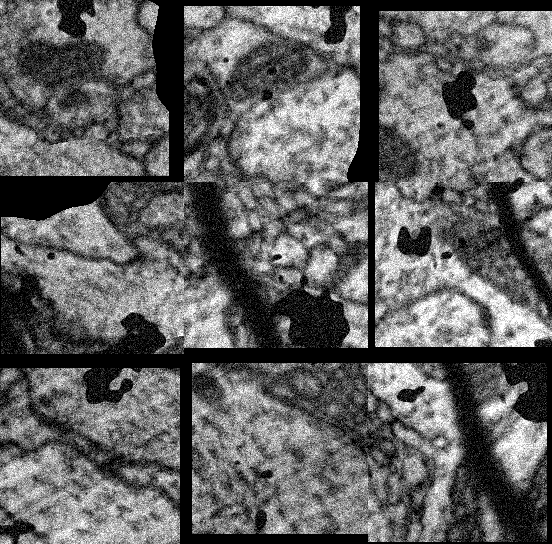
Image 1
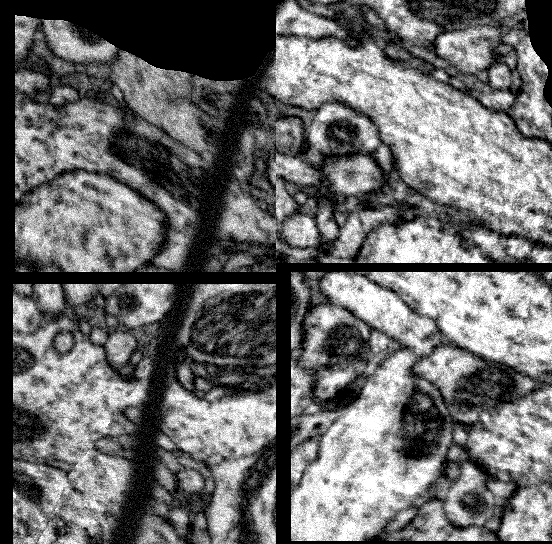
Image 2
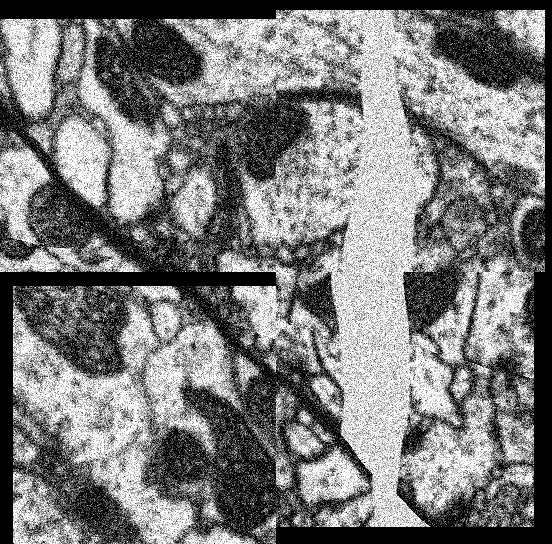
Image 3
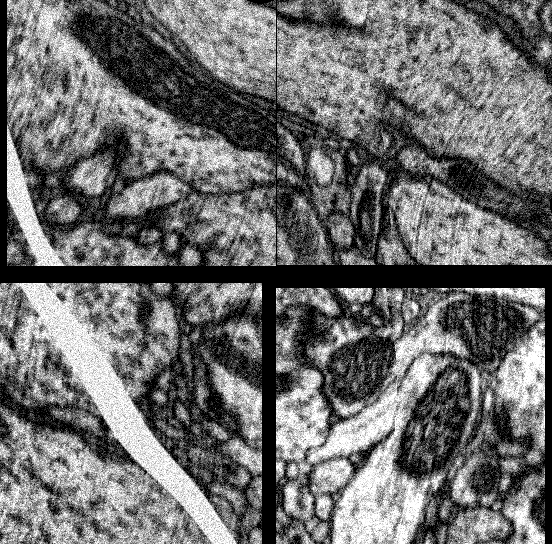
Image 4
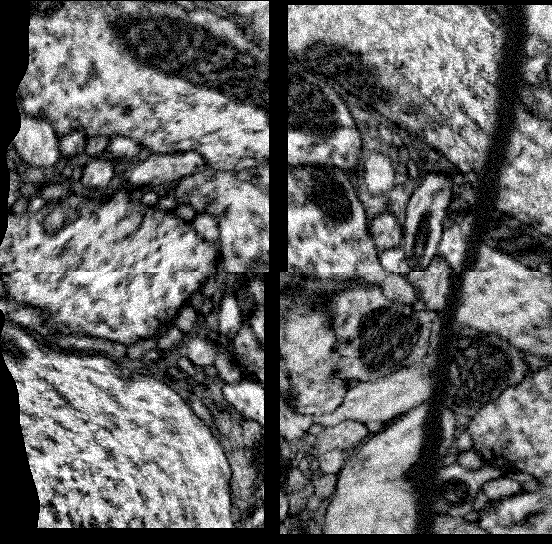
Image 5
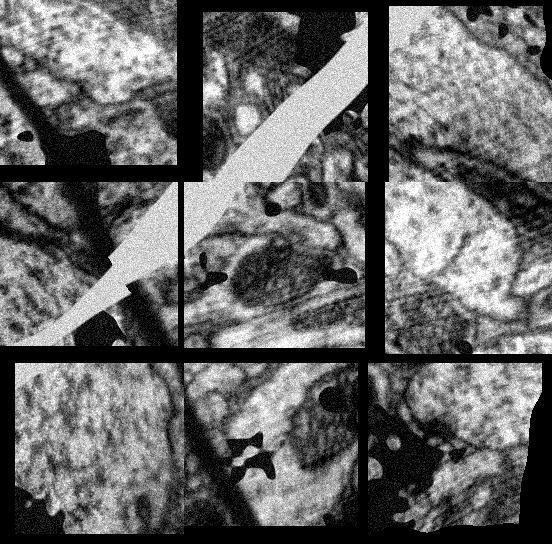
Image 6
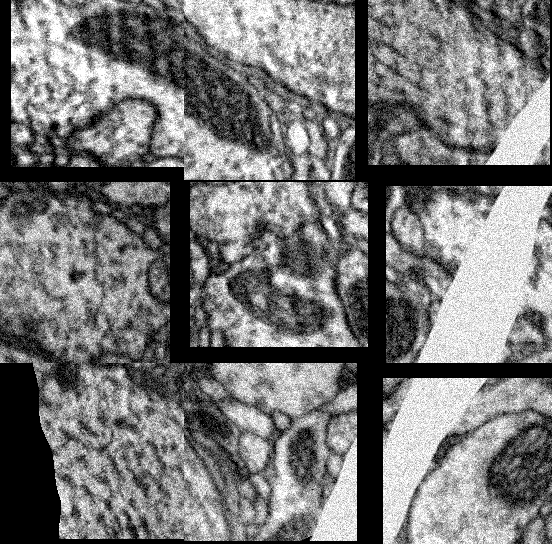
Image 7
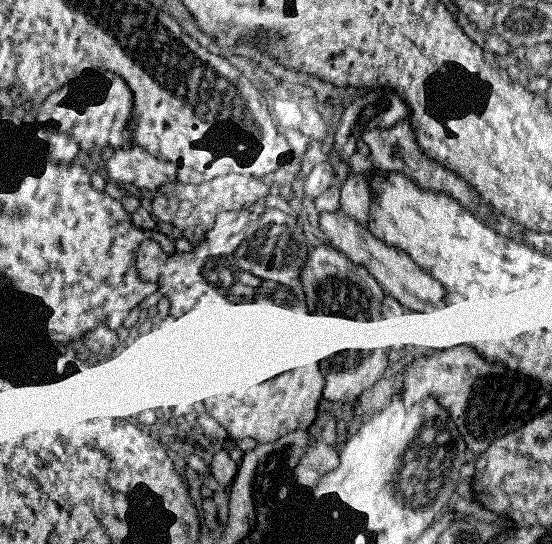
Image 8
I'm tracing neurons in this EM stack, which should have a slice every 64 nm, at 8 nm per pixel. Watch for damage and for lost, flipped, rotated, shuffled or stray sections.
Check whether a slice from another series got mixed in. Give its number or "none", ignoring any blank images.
3

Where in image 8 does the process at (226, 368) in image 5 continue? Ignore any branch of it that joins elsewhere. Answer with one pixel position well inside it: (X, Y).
(213, 428)

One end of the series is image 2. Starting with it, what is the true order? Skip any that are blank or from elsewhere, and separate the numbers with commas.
2, 1, 8, 7, 4, 5, 6

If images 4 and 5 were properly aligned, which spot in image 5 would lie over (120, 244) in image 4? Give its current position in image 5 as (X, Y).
(142, 212)

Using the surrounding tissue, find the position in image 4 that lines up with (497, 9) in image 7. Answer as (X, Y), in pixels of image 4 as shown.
(510, 13)

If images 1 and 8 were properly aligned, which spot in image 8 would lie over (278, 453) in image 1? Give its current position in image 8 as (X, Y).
(91, 459)

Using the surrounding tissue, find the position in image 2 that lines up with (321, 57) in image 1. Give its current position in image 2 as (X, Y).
(523, 375)

